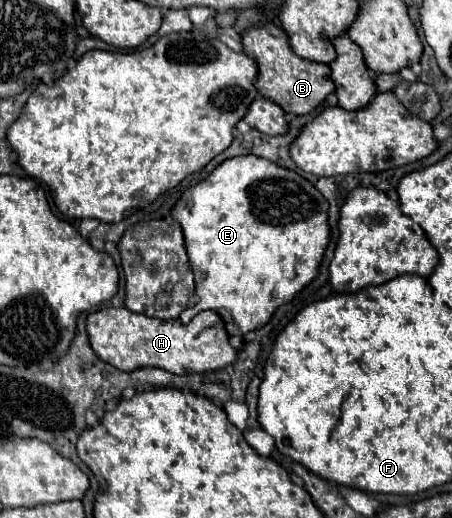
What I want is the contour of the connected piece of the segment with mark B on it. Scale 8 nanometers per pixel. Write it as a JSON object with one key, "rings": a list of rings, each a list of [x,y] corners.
{"rings":[[[267,23],[267,25],[257,25],[251,29],[245,29],[241,33],[241,43],[243,43],[243,53],[253,57],[257,63],[255,89],[263,97],[277,103],[285,113],[305,115],[305,113],[313,111],[329,93],[335,91],[335,83],[331,81],[329,65],[297,57],[291,51],[289,39],[281,27]]]}

